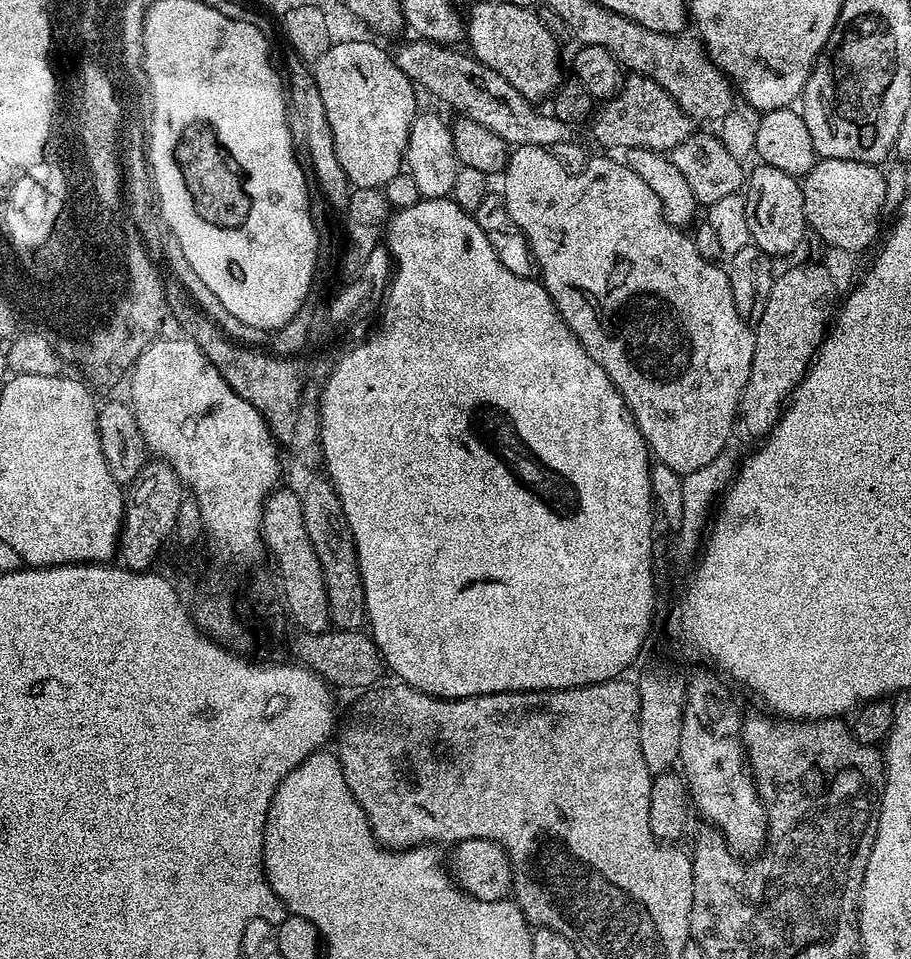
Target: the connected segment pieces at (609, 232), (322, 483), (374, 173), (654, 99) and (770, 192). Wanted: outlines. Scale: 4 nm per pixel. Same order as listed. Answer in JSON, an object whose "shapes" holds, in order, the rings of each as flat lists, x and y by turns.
{"shapes":[[[516,146,508,153,508,166,502,173,504,179,504,189,502,195,506,202,506,210,510,210,510,218,514,218,514,222,518,222,518,230,522,230,522,234,526,238,526,242,532,251,532,259,535,267,538,269,539,279,542,281,545,290,550,294,550,298,554,302,554,306,558,310,558,314,566,322,566,326,570,326,570,330,578,338,578,342,582,342,582,346,586,350,586,354,590,354,590,358,594,358,594,362,598,362,598,366,602,366,602,370,606,370,606,374,610,378,610,382,614,382,614,386,622,394,622,398,626,402,626,406,630,410,630,414,634,418,634,422,638,426,638,430,642,434,642,438,648,443,649,453,659,463,670,466,670,470,674,470,679,476,686,476,692,474,696,470,703,467,708,467,710,463,714,462,721,453,728,448,728,439,732,436,732,423,737,423,738,413,740,410,740,399,744,393,746,386,746,378,750,378,750,366,754,362,754,342,756,341,755,331,744,321,738,314,738,306,734,304,734,290,730,286,730,278,727,271,719,263,707,260,704,255,698,250,695,239,691,235,688,236,687,231,681,230,677,225,673,224,665,212,662,202,658,202,658,194,654,194,654,190,650,190,650,186,646,186,646,182,642,182,642,178,638,178,638,174,634,174,634,170,630,170,627,164,621,162,619,159,611,160,611,155,600,154,597,158,589,159,588,164,581,172,567,172,564,167,558,162,558,158,552,156,551,151,546,148,539,148,538,146]],[[312,480,300,492,302,518,306,518,306,534,312,548,318,554,322,574,326,582,326,598,332,597,332,617,337,629,342,632,357,632,362,626,361,613,365,609,364,587,362,586,358,554,354,538,342,510,342,502,334,490,331,480]],[[368,40,332,43,326,54,322,54,322,58,315,61,314,75,330,130,333,131,334,150,337,151,338,162,345,171,348,183,352,188,383,189,384,184,390,182,390,178,397,176,405,167,404,151,410,138,410,126,418,115,417,85,412,83,409,76,402,74,390,52]],[[635,74,629,75,625,79,620,91,612,99,603,101,602,106,595,109,594,115,590,120,591,124,592,136,604,147,601,148,604,150,612,150,608,148,620,148,619,150,649,148,655,152,668,154,671,153,674,146,678,146,678,142,685,140,694,131,692,117,682,111,674,97,666,94,666,90,662,90,662,86,658,86,658,82]],[[763,162,757,165,753,172,751,169,747,173,746,191,743,193,752,243,770,257,788,256,803,242,804,232,808,228,801,181,786,174,786,170,778,170,778,166]]]}

